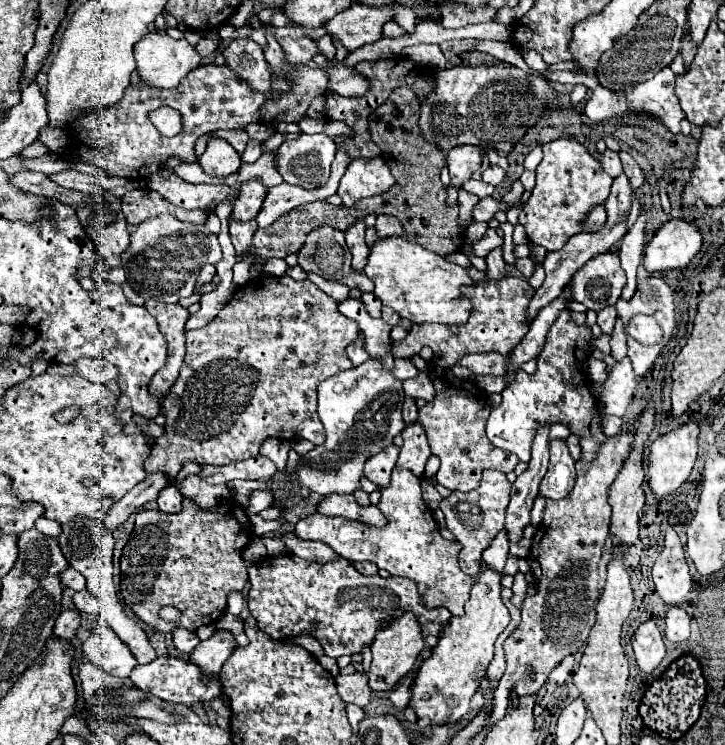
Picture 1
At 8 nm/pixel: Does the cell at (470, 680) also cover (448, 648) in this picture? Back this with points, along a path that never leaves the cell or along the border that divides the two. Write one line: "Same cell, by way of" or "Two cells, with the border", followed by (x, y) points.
Same cell, by way of (457, 667)

